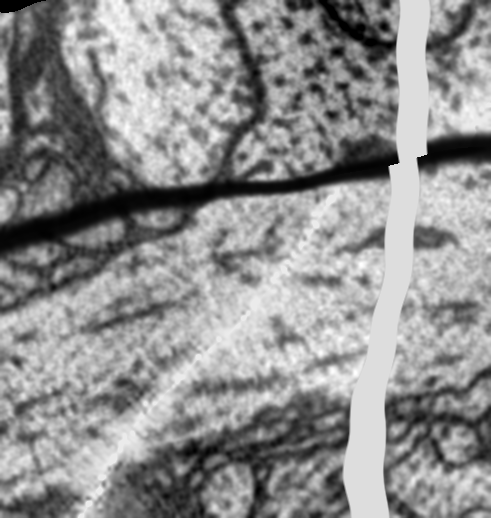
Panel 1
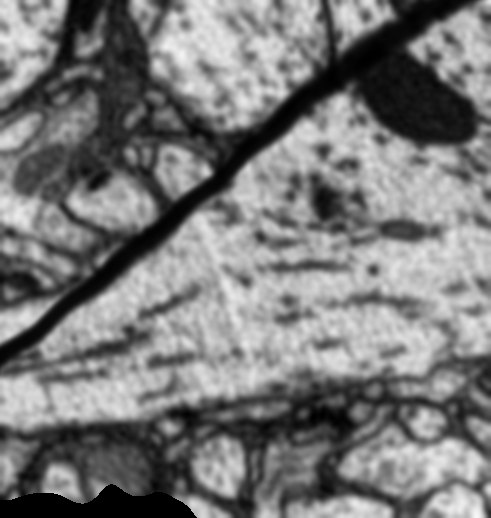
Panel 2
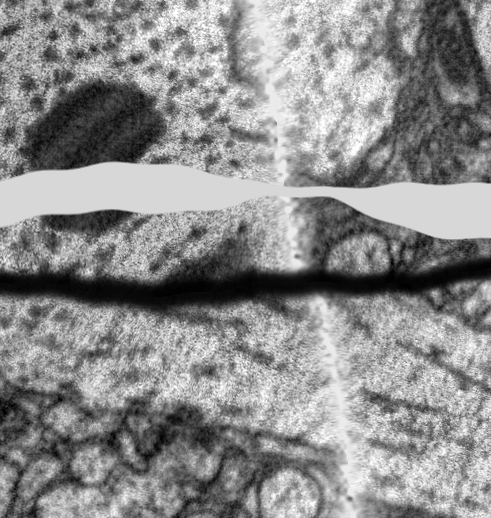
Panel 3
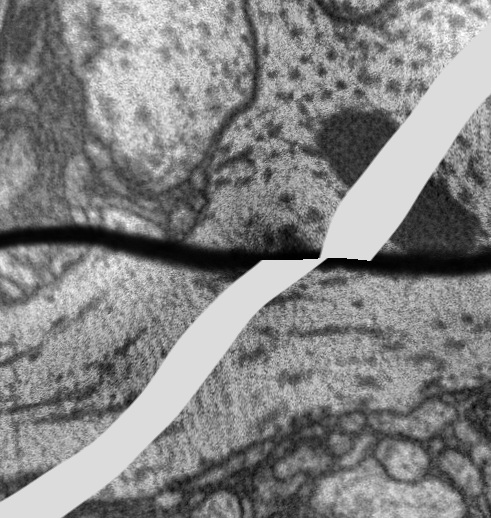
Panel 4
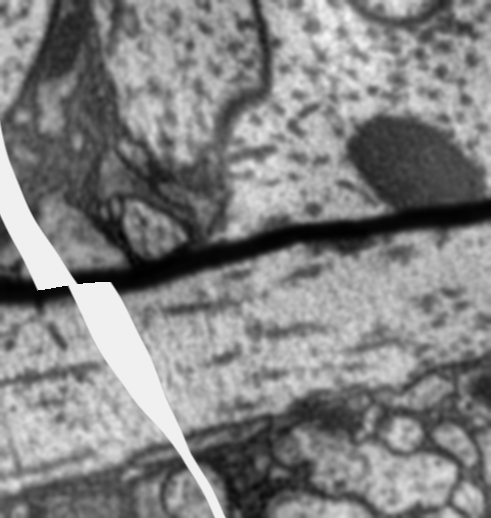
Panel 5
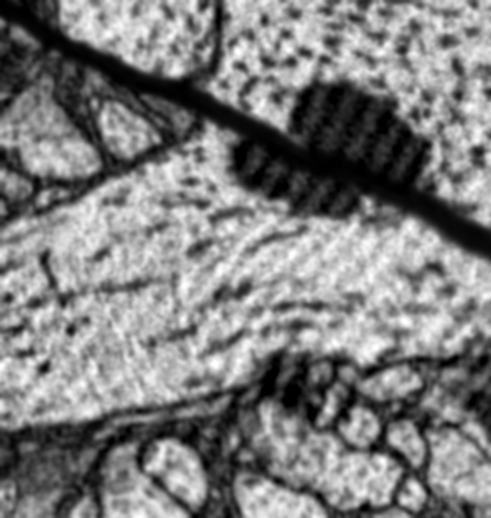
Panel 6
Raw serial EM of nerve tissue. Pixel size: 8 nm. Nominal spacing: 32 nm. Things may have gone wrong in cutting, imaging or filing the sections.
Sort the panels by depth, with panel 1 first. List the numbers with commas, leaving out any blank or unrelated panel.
1, 2, 4, 3, 5, 6

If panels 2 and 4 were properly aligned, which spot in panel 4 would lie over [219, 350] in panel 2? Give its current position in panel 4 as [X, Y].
[213, 405]

